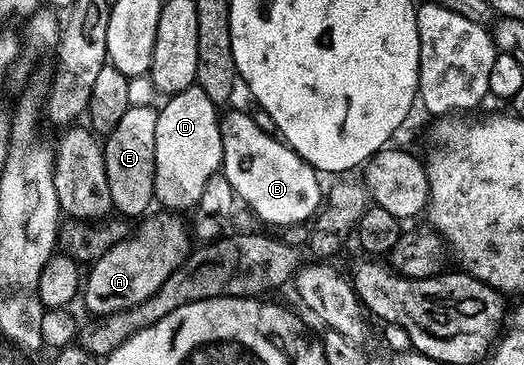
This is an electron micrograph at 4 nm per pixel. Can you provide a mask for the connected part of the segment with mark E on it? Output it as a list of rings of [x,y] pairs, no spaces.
[[[132,104],[125,116],[121,116],[117,128],[113,128],[113,132],[106,135],[103,142],[105,176],[109,180],[111,204],[128,220],[146,215],[150,211],[147,209],[155,202],[155,137],[158,115],[159,111],[154,105]]]

